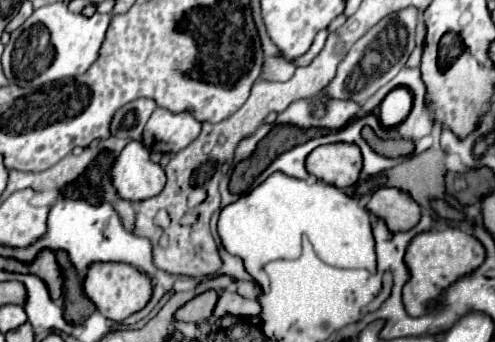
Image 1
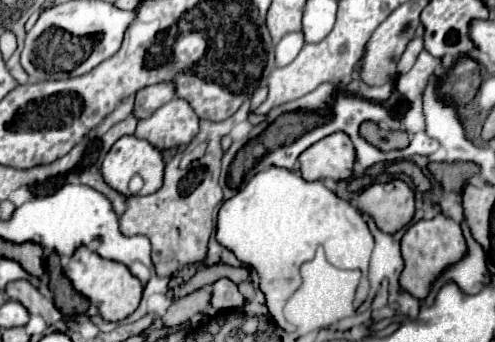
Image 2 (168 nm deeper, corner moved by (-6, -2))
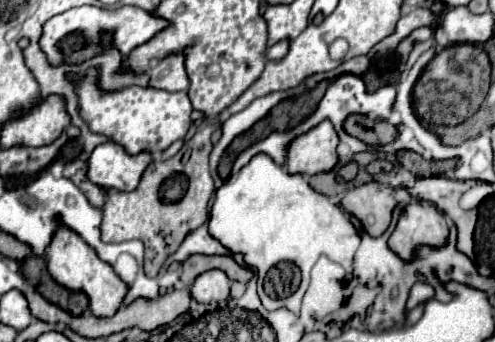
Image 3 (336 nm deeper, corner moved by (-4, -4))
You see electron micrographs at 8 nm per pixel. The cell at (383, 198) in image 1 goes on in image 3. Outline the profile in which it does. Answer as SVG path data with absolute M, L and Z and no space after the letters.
M366 183L350 189L342 197L340 207L354 215L368 235L380 237L390 225L392 209L398 205L394 195L396 193L392 187L380 183Z

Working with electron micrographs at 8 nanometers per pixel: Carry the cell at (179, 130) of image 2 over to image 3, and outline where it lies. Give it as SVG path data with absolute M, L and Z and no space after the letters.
M90 67L86 69L86 75L68 73L66 79L74 85L76 97L78 97L78 111L80 117L88 123L92 133L100 133L108 137L108 141L114 141L126 149L126 153L136 155L142 151L148 153L162 153L168 149L176 139L182 139L190 125L190 113L192 103L188 99L186 91L170 93L156 87L124 87L118 91L102 91L98 89L98 69Z

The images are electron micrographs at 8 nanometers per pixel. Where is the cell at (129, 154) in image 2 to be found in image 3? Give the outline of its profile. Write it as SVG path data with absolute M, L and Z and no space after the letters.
M106 141L98 145L88 159L88 179L98 187L132 191L140 183L140 177L150 161L150 153L128 155L124 147Z

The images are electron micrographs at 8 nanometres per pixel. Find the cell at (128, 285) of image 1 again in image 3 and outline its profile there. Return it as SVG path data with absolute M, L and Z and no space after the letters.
M60 225L54 235L50 245L46 247L46 265L48 265L48 273L66 289L72 291L84 291L90 299L90 311L96 317L112 317L118 307L122 305L122 299L126 295L126 283L114 273L114 269L102 261L96 251L92 247L86 245L86 241L72 229Z

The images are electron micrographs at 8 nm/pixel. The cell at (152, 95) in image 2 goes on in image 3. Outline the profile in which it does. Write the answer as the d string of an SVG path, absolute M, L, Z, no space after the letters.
M170 53L150 63L150 85L166 91L186 91L190 87L182 53Z

